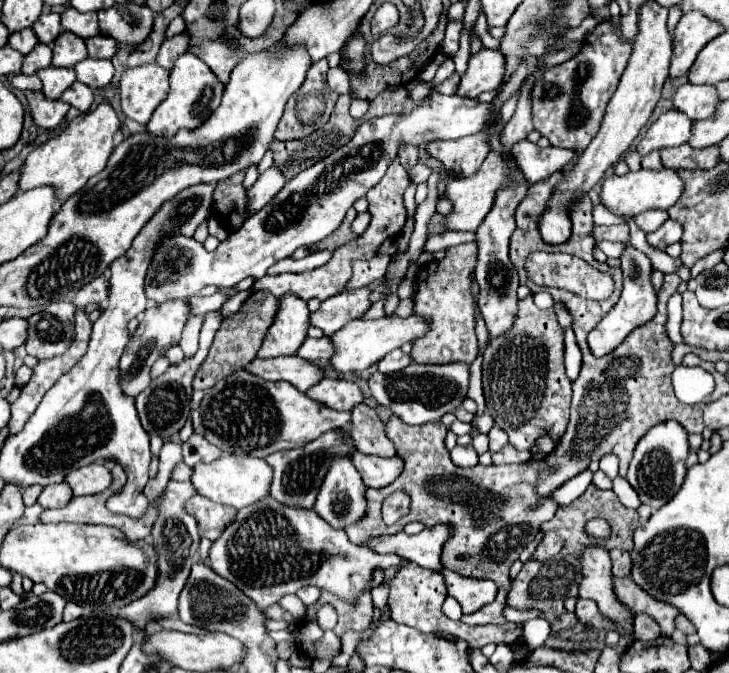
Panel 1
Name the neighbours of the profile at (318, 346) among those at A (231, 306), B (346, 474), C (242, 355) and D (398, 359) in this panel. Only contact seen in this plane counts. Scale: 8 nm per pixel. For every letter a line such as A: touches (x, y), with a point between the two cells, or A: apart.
A: apart
B: apart
C: apart
D: apart

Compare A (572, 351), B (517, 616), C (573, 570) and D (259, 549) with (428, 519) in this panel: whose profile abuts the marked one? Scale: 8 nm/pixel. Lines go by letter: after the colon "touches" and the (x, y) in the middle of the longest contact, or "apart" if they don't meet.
A: touches (580, 352)
B: touches (503, 615)
C: touches (549, 519)
D: touches (350, 540)

